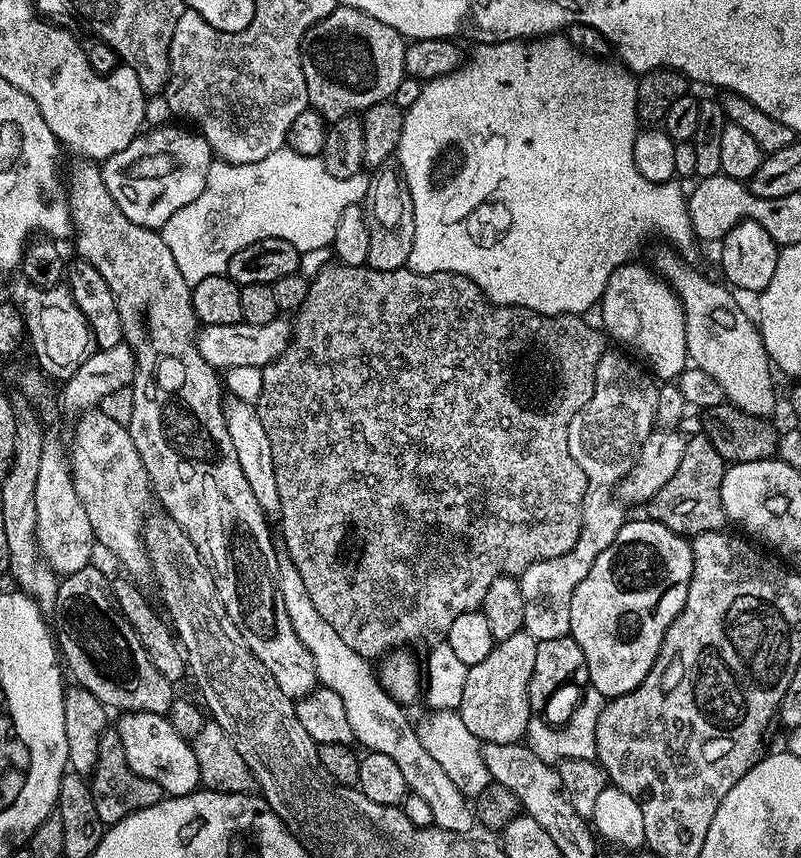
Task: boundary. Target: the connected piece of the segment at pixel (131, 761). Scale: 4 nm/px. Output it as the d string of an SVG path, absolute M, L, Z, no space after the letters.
M124 712L121 720L114 724L114 735L120 739L120 749L126 754L126 762L134 774L146 778L150 782L158 782L168 796L185 796L201 787L200 771L196 749L187 739L179 736L174 730L167 715L159 716L153 712Z

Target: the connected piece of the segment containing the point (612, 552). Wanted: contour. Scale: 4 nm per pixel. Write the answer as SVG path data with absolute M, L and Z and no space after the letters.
M641 518L641 520L629 519L625 522L620 528L620 533L616 536L615 543L612 543L608 548L602 550L602 552L598 554L598 558L594 558L594 564L590 566L586 578L582 578L582 582L578 582L578 586L574 590L574 598L570 598L570 635L574 638L574 642L578 642L578 646L582 646L582 654L586 654L588 684L594 690L598 690L598 694L602 694L606 698L621 696L630 690L634 690L642 682L642 678L646 678L646 674L654 666L656 655L662 646L662 638L666 634L666 630L672 625L674 618L676 618L684 608L691 577L691 543L689 543L685 537L679 536L674 530L670 530L666 526L659 524L657 520L649 520L647 518Z

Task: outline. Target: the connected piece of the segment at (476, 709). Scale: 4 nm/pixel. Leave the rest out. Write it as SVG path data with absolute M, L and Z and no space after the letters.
M523 630L515 632L510 634L510 638L497 642L490 650L490 654L482 658L482 662L468 669L458 711L462 722L470 730L470 734L474 734L484 744L518 744L525 739L528 722L534 716L528 697L528 687L530 686L530 673L534 670L537 643L529 632Z

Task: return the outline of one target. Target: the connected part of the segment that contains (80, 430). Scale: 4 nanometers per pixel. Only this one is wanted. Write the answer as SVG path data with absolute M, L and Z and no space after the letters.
M88 410L76 424L72 432L72 444L68 448L68 462L72 466L72 481L74 490L78 490L78 498L86 510L86 518L90 518L92 535L95 543L100 544L108 552L113 552L120 559L127 575L132 578L148 576L150 563L148 551L144 545L144 525L148 507L154 504L154 491L152 482L148 479L148 471L125 425L106 418L98 410Z

